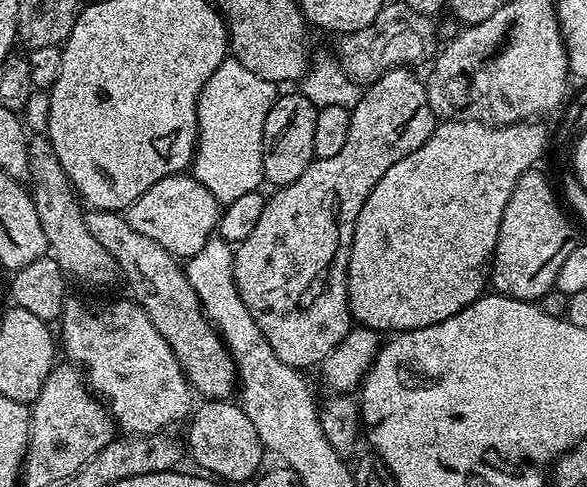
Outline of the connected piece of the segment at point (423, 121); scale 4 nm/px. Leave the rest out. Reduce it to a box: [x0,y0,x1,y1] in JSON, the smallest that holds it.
[232,67,438,371]

